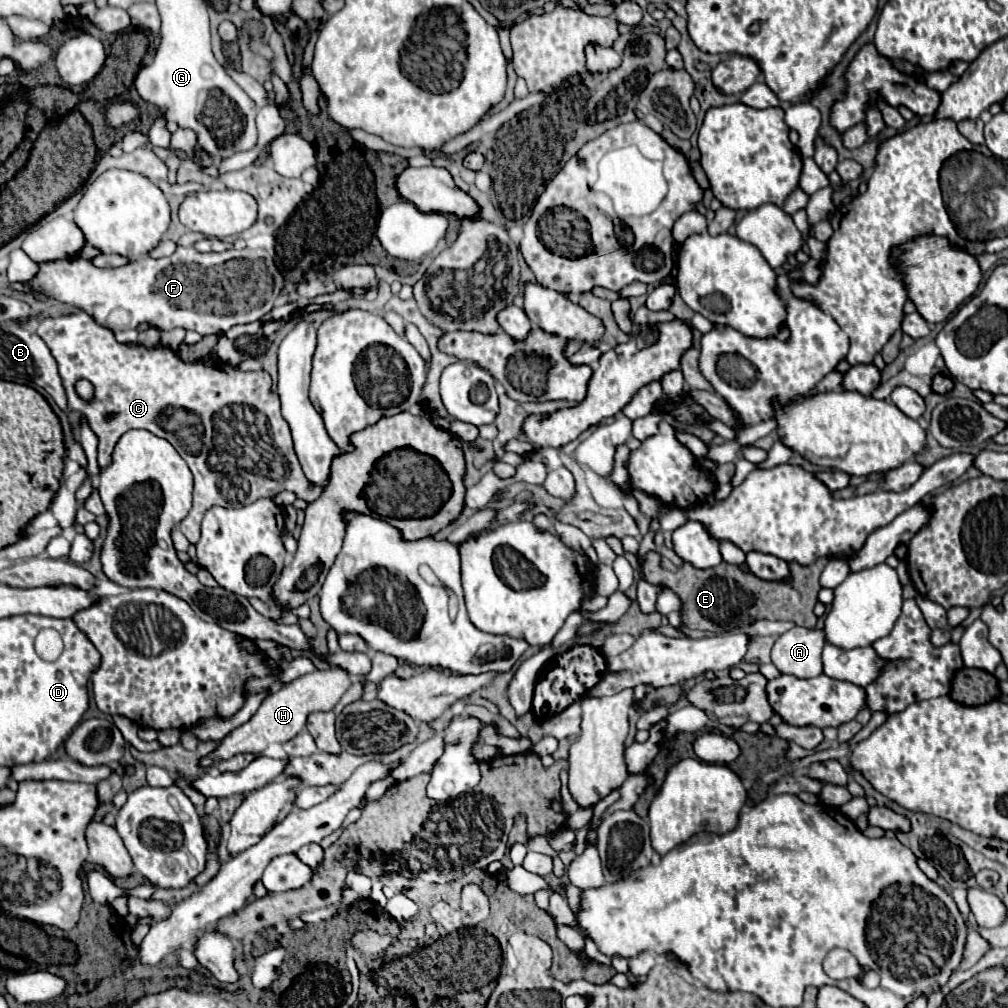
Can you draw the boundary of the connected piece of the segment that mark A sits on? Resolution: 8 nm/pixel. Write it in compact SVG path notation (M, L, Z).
M793 627L775 641L771 649L771 661L781 673L795 675L801 679L817 677L823 673L821 665L823 645L825 645L823 631Z

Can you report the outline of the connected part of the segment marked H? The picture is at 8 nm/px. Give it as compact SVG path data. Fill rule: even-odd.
M329 669L329 671L313 671L309 675L303 675L291 683L287 683L281 691L265 697L259 711L241 727L231 731L221 743L215 753L211 753L207 759L203 759L203 765L211 765L217 759L229 759L237 753L263 753L269 743L285 743L293 739L307 721L309 713L315 711L331 711L341 695L347 691L349 681L347 673L341 669Z

